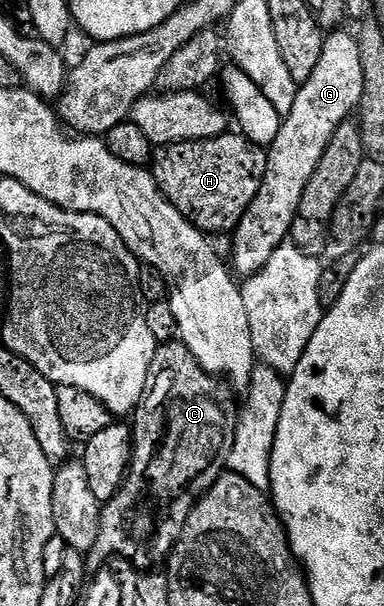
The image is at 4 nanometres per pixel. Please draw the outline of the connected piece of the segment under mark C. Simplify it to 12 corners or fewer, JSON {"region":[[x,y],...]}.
{"region":[[162,342],[131,416],[125,538],[168,560],[239,403]]}

